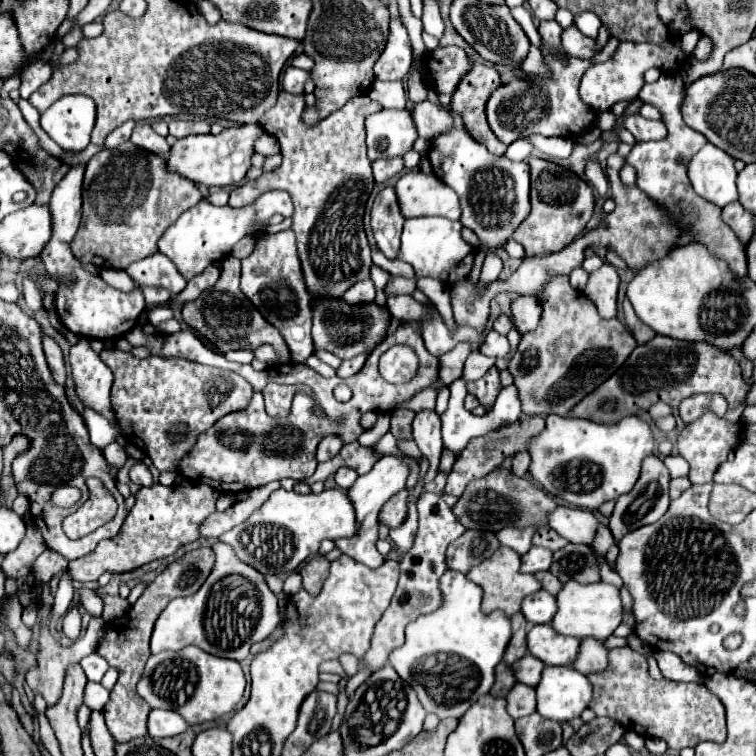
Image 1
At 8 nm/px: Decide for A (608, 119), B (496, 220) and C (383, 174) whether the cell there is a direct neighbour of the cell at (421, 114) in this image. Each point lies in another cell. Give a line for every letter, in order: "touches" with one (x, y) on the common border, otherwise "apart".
A: apart
B: touches (445, 132)
C: apart

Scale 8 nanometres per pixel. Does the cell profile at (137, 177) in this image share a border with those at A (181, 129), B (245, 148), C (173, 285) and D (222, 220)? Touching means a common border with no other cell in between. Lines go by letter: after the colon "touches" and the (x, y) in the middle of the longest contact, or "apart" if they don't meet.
A: apart
B: touches (179, 174)
C: touches (140, 259)
D: touches (176, 220)

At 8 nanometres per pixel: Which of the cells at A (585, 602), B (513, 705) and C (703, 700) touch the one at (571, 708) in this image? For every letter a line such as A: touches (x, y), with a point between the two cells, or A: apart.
A: apart
B: touches (535, 699)
C: touches (592, 690)

